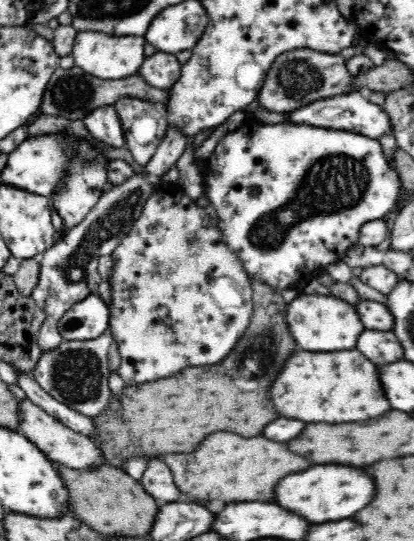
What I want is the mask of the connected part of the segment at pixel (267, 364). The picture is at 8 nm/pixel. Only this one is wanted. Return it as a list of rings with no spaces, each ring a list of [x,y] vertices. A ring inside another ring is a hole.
[[[260,278],[251,280],[251,322],[234,350],[219,364],[187,367],[181,370],[181,376],[173,376],[169,380],[159,379],[153,384],[127,386],[123,388],[120,399],[111,396],[109,406],[91,418],[95,423],[95,436],[89,438],[101,449],[107,464],[119,467],[129,456],[137,456],[137,450],[151,456],[159,456],[163,452],[193,452],[209,434],[217,430],[237,432],[241,436],[259,436],[269,422],[279,418],[273,402],[269,400],[269,388],[279,376],[287,358],[297,350],[297,344],[291,338],[285,322],[287,303],[282,294]],[[271,348],[275,352],[273,356],[261,354],[263,350],[269,352]],[[233,390],[241,400],[253,402],[253,406],[239,406],[233,402]]]

